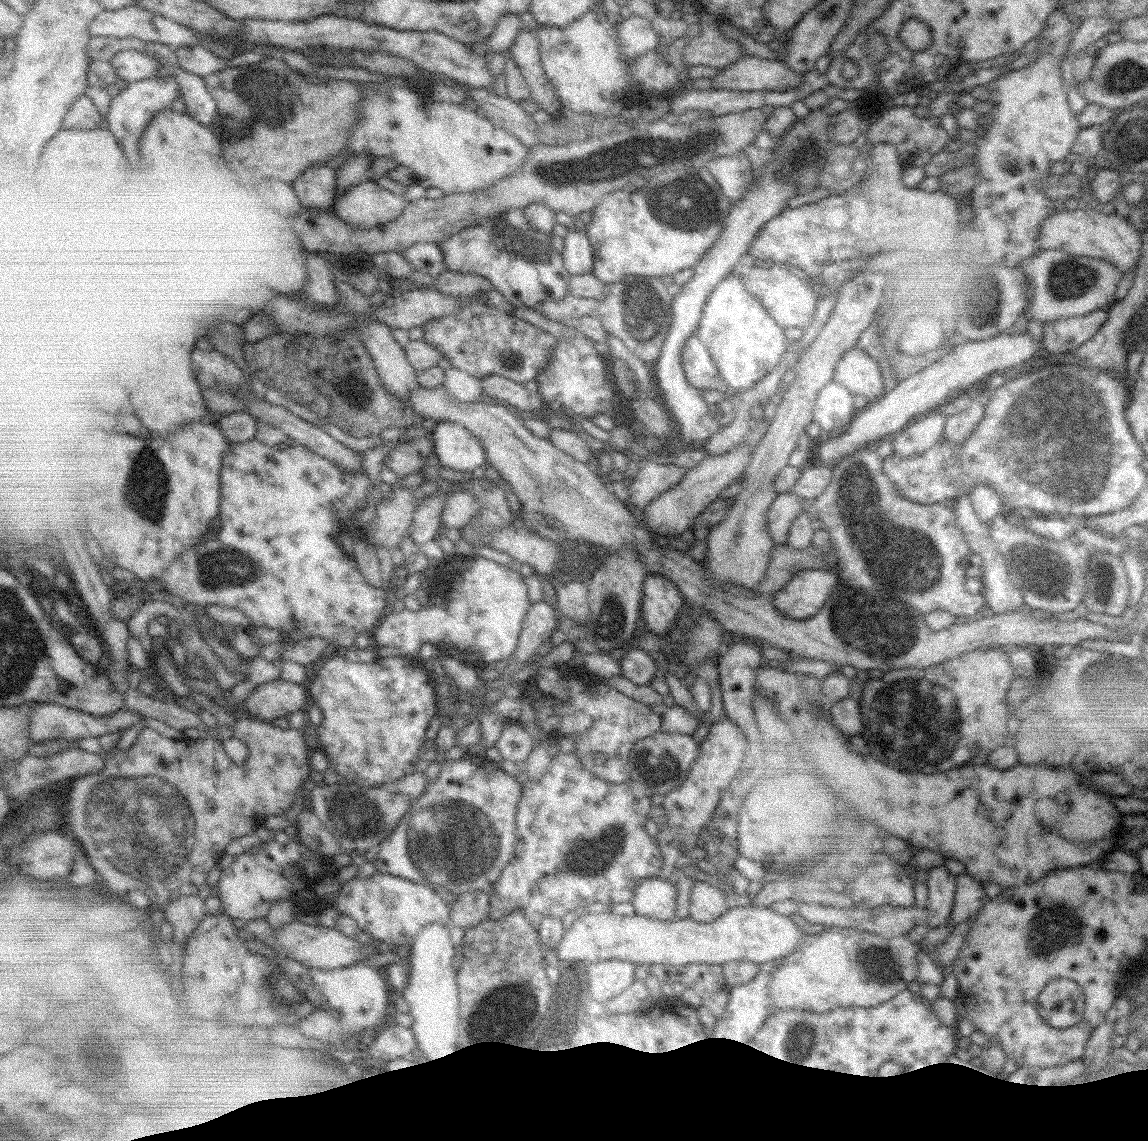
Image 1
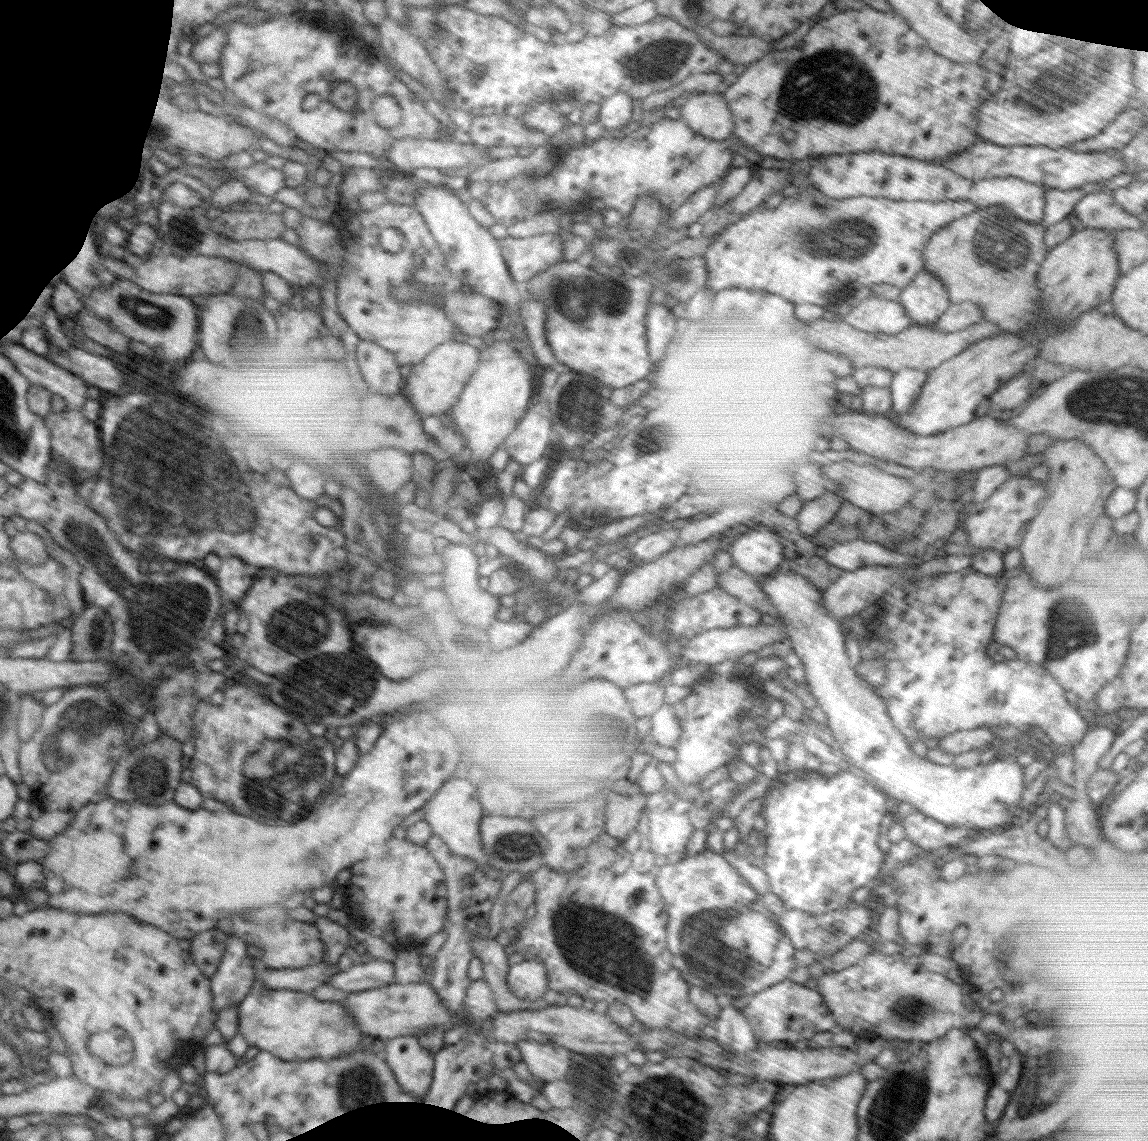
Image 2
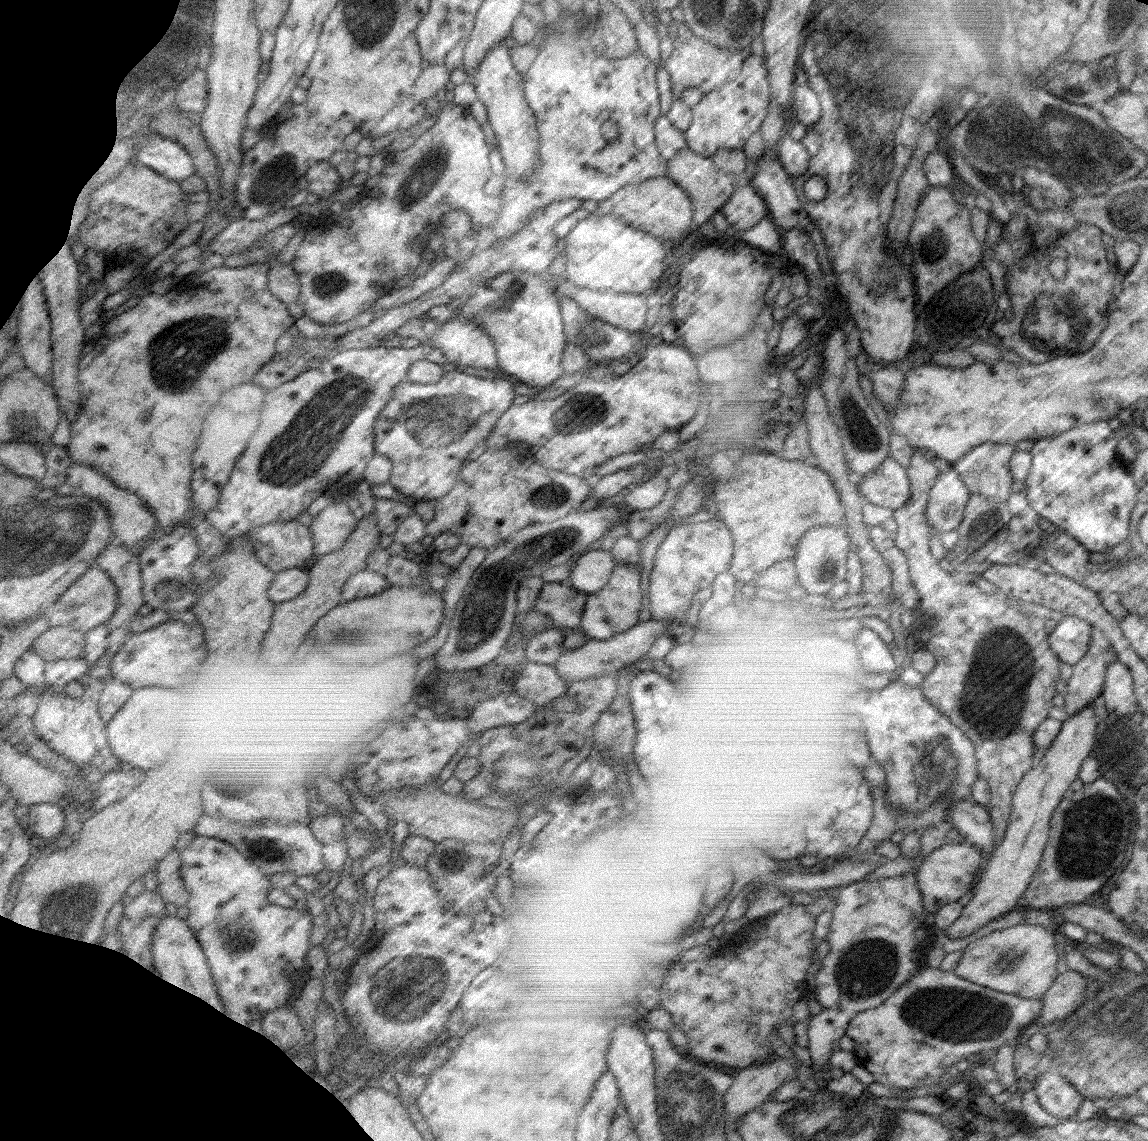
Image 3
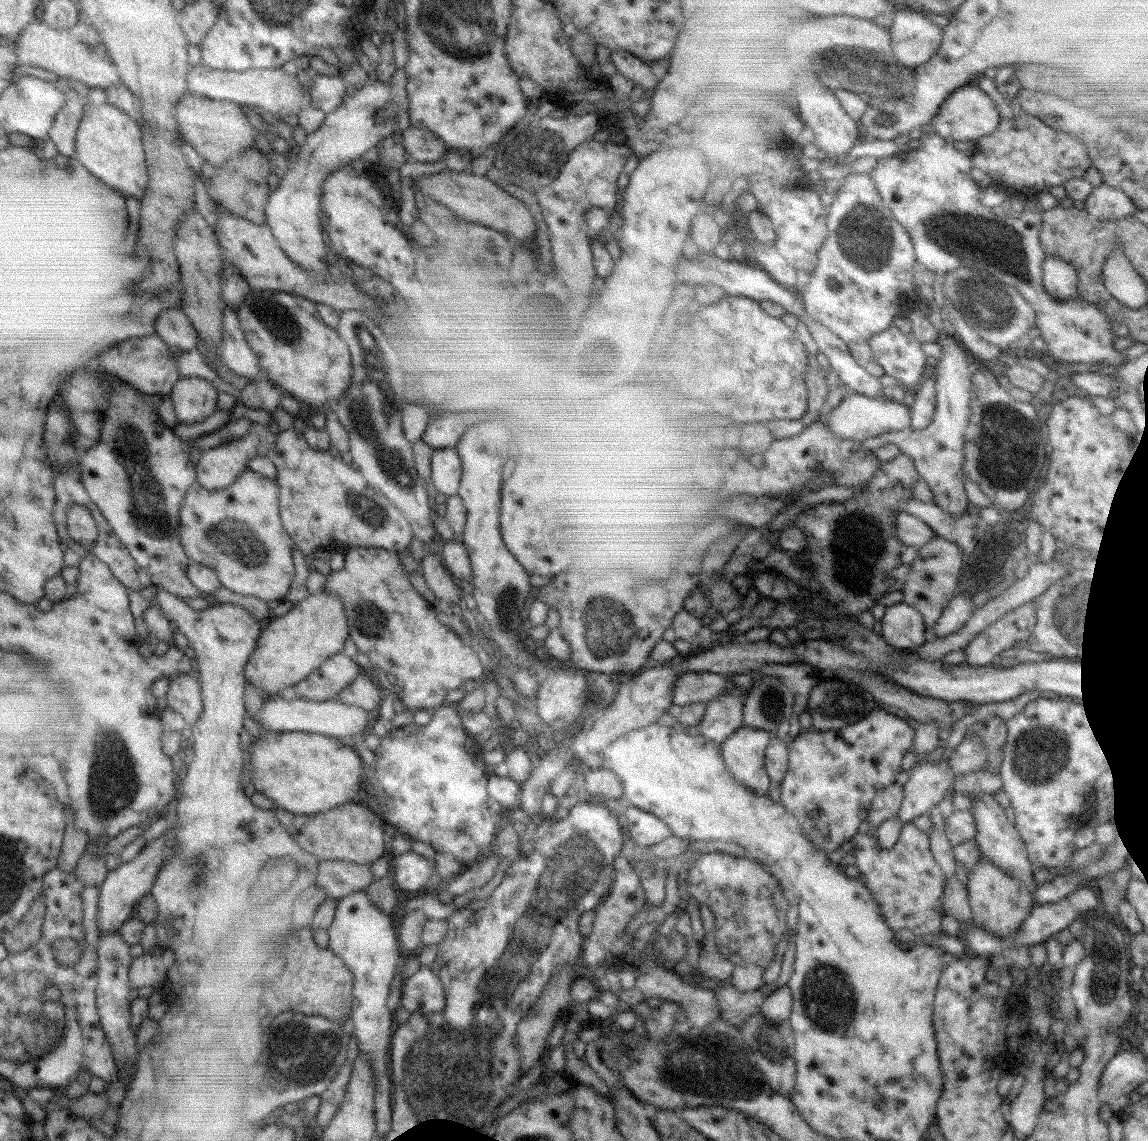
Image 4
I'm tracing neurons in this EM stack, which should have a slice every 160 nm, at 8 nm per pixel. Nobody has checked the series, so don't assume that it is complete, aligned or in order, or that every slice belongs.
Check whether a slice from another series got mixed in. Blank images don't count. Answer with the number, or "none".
none

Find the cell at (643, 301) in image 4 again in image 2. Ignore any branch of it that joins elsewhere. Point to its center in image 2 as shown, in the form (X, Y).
(986, 796)

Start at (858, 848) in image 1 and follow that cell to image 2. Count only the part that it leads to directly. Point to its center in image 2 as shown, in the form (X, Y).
(335, 938)

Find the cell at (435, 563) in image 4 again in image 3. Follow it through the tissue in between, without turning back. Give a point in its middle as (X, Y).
(608, 486)

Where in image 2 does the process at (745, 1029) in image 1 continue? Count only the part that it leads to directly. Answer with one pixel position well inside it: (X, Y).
(412, 1067)

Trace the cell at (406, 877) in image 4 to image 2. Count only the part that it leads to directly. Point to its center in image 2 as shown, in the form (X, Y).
(390, 470)

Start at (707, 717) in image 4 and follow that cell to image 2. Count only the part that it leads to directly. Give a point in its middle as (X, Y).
(499, 796)

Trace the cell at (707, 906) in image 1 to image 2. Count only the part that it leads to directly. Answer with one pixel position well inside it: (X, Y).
(477, 1004)

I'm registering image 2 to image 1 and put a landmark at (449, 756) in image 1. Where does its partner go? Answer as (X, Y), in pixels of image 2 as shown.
(739, 860)

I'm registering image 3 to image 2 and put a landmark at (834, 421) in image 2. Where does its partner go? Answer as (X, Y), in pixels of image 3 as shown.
(443, 549)

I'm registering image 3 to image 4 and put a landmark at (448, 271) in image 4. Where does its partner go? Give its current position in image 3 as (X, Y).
(506, 758)

